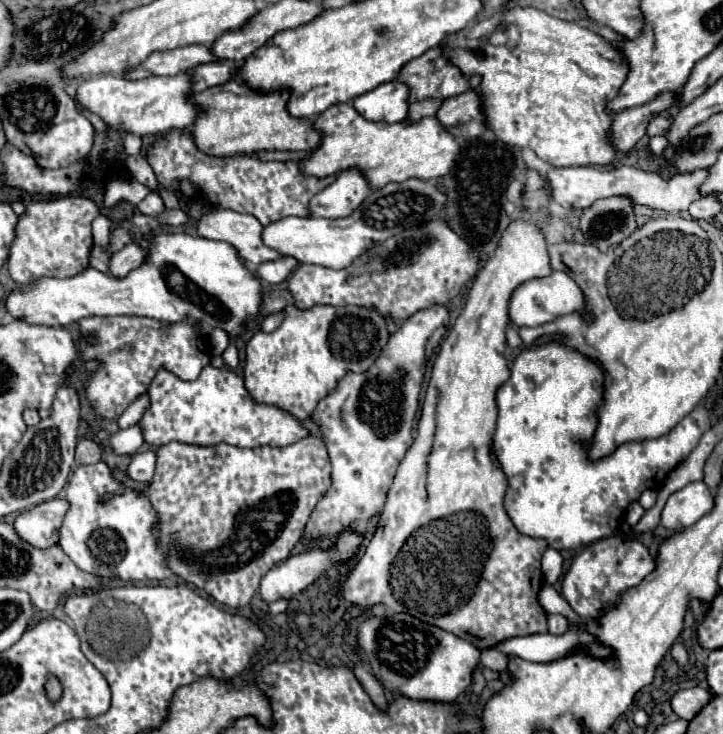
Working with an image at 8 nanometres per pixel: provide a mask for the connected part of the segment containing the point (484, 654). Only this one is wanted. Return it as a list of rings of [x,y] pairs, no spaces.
[[[495,649],[481,651],[481,663],[493,671],[505,671],[507,669],[507,657]]]

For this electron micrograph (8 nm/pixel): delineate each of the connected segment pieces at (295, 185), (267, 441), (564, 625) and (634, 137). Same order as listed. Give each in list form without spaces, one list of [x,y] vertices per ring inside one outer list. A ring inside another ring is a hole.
[[[181,129],[181,131],[171,131],[167,133],[165,139],[157,139],[151,149],[147,151],[147,161],[151,163],[155,175],[157,175],[157,181],[159,185],[177,185],[181,179],[189,179],[191,183],[199,185],[201,187],[201,193],[205,197],[209,197],[215,207],[221,207],[221,209],[233,209],[237,213],[247,213],[247,215],[253,215],[257,217],[257,221],[261,225],[267,225],[267,223],[273,223],[273,221],[279,221],[283,217],[289,217],[289,215],[297,215],[297,217],[307,217],[309,211],[307,211],[307,203],[309,199],[321,191],[323,187],[327,187],[329,183],[335,181],[335,177],[327,177],[327,179],[315,179],[315,177],[307,177],[307,175],[301,175],[299,173],[299,165],[297,161],[257,161],[257,159],[251,159],[247,155],[235,155],[235,157],[209,157],[205,153],[201,153],[195,143],[193,143],[193,137],[191,137],[191,131],[189,129]]]
[[[207,365],[195,381],[183,381],[171,371],[159,369],[147,393],[151,397],[151,407],[139,425],[145,431],[145,441],[155,447],[169,441],[193,445],[217,445],[225,441],[237,447],[283,447],[309,435],[289,413],[255,403],[243,385],[243,377],[231,369]]]
[[[547,615],[549,621],[549,633],[553,635],[563,635],[569,629],[569,619],[563,615]]]
[[[677,93],[659,95],[659,99],[643,105],[643,107],[631,107],[631,109],[615,115],[611,129],[609,129],[611,145],[621,153],[629,153],[635,147],[635,143],[645,135],[645,127],[647,127],[649,119],[653,115],[669,109],[671,105],[675,105],[675,97],[677,97]]]

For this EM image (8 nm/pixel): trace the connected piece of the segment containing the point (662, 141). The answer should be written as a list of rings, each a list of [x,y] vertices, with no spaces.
[[[667,133],[657,135],[657,137],[651,137],[651,141],[649,141],[649,151],[651,151],[651,155],[655,155],[655,157],[661,155],[667,143],[669,143],[669,135],[667,135]]]

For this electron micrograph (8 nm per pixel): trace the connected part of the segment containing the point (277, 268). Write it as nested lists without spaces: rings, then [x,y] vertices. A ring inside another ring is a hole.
[[[283,255],[281,259],[273,259],[273,261],[265,261],[257,267],[255,271],[255,277],[263,283],[271,283],[271,285],[277,285],[277,283],[283,283],[287,279],[287,275],[297,267],[297,259],[295,257],[289,257],[289,255]]]

